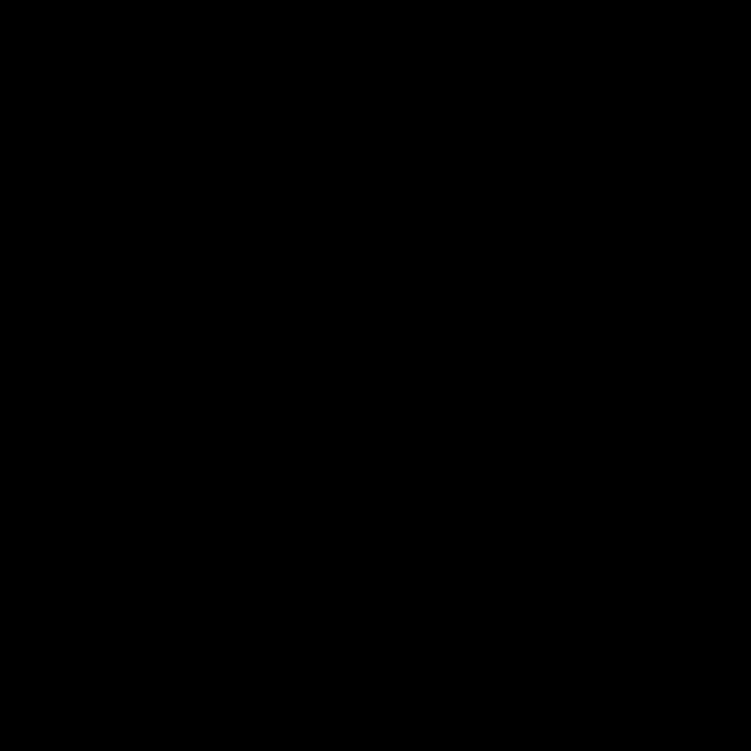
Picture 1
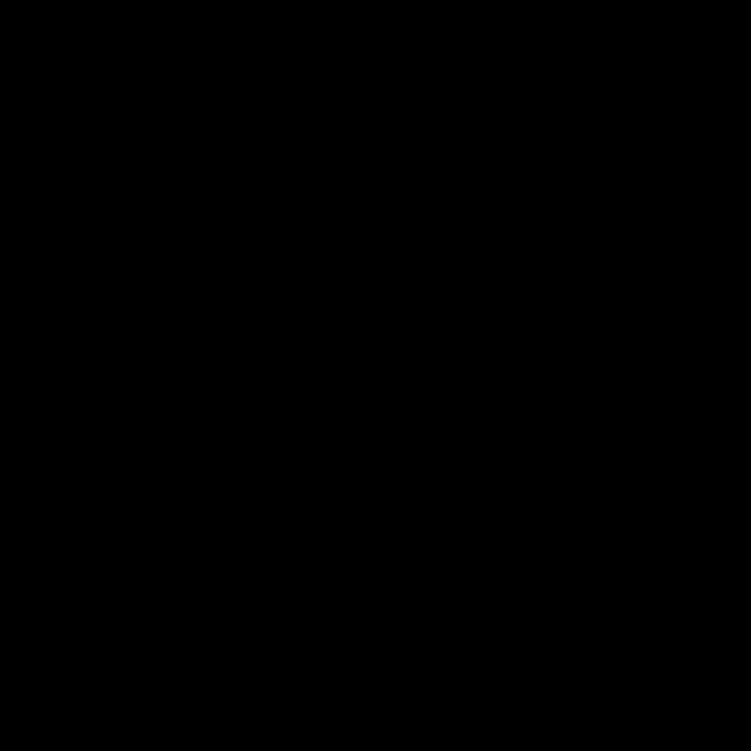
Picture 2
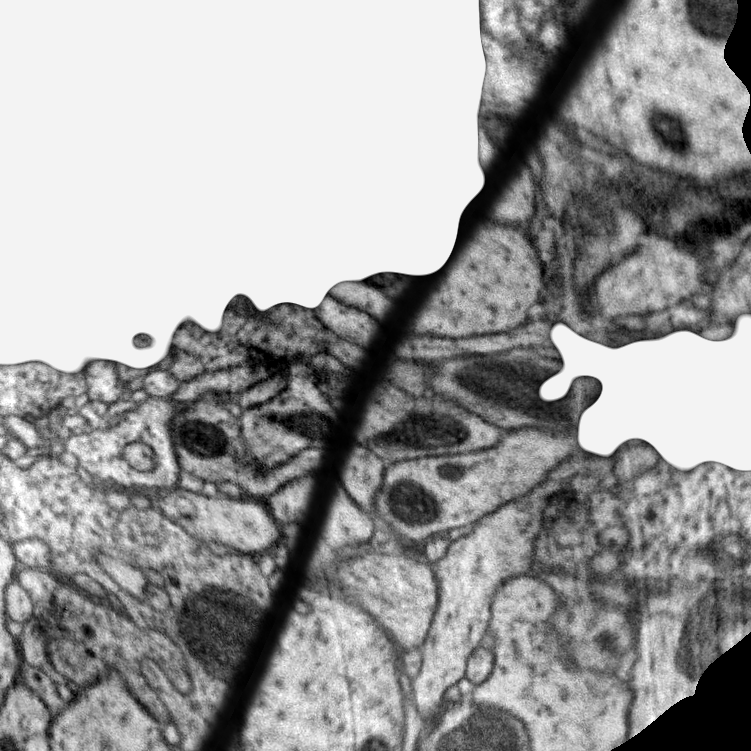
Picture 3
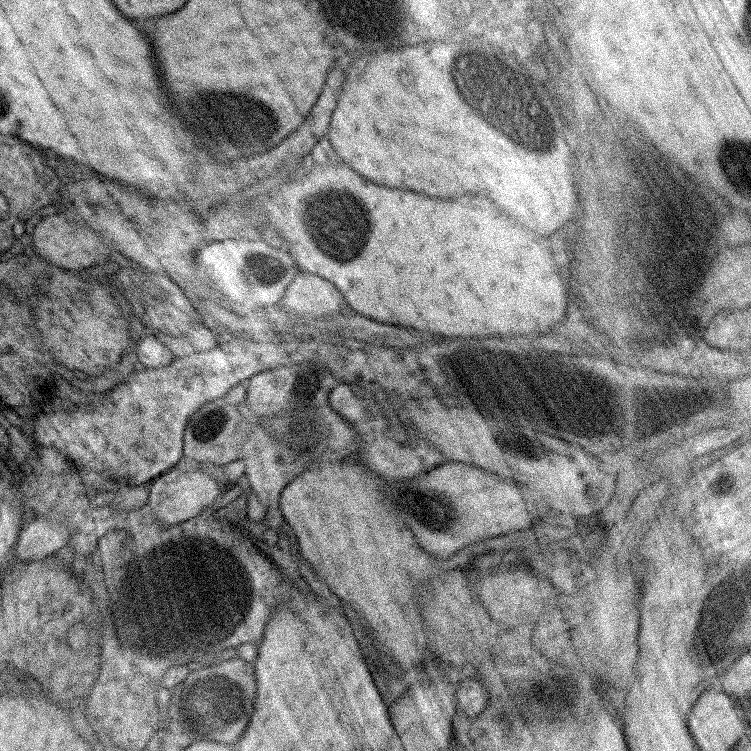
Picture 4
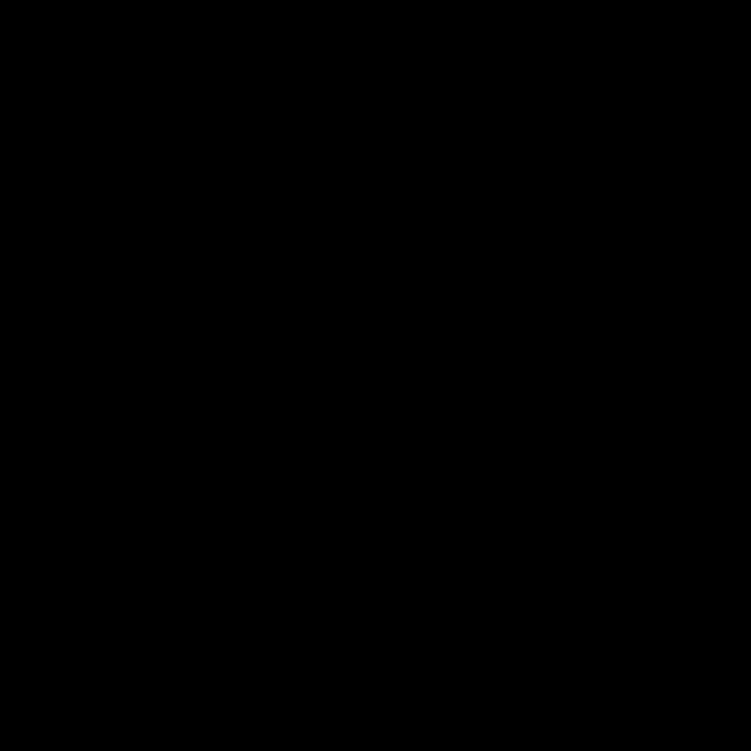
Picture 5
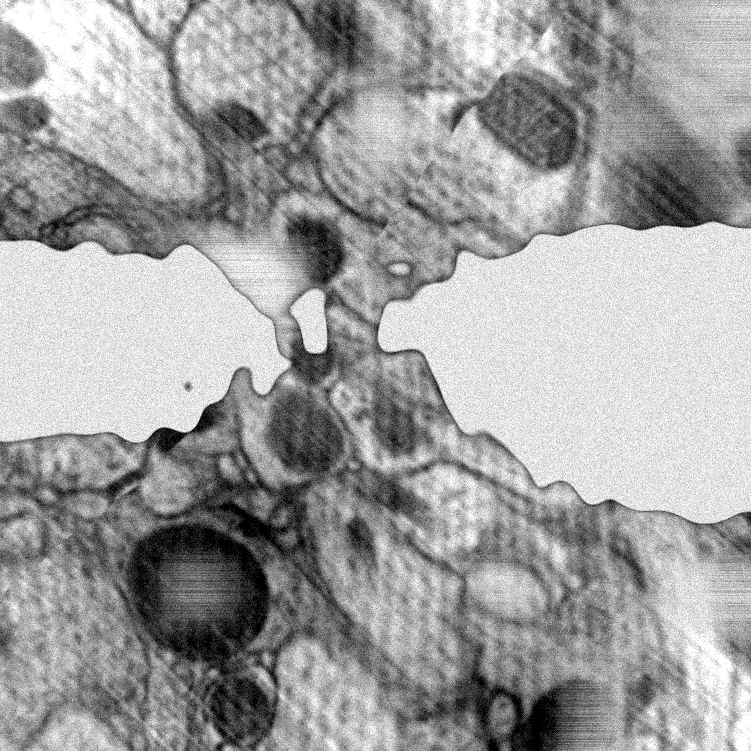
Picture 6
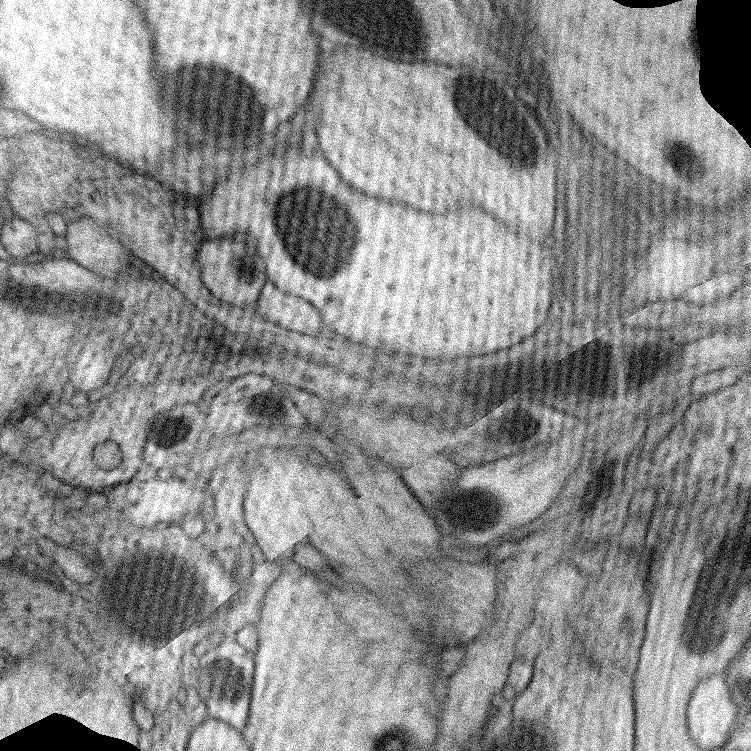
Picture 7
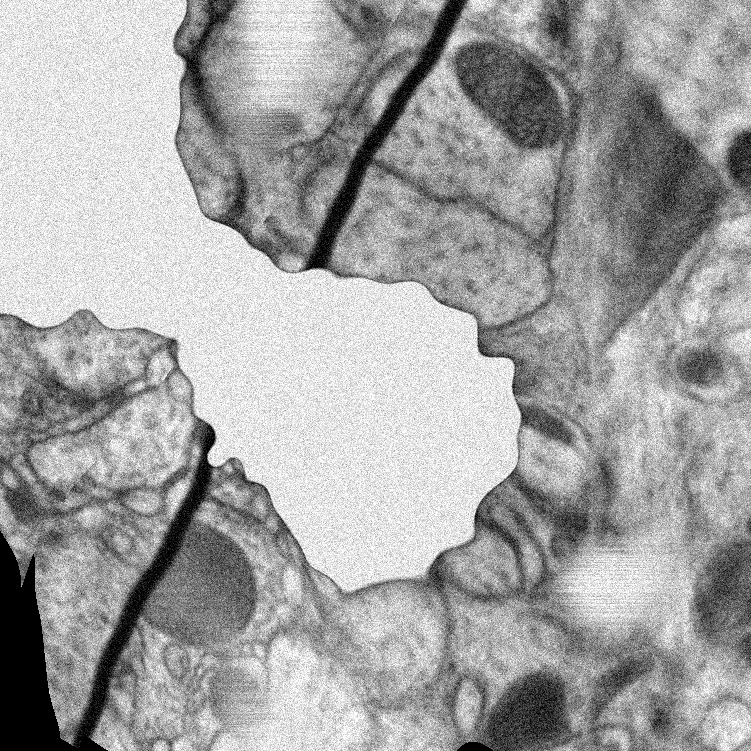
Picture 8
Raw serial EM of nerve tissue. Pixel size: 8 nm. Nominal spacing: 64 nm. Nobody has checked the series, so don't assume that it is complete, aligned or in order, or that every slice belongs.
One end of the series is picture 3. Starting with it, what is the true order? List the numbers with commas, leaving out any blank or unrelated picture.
3, 7, 4, 6, 8

